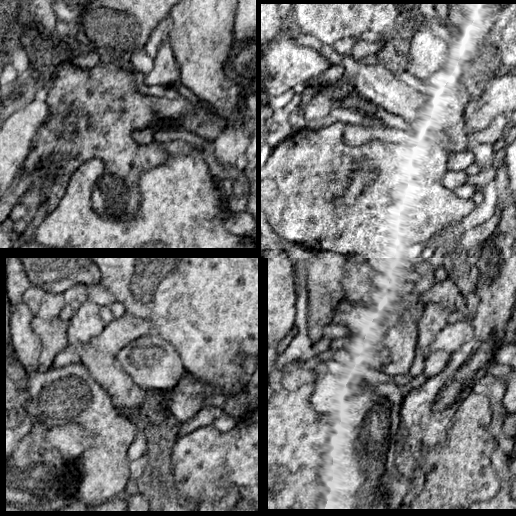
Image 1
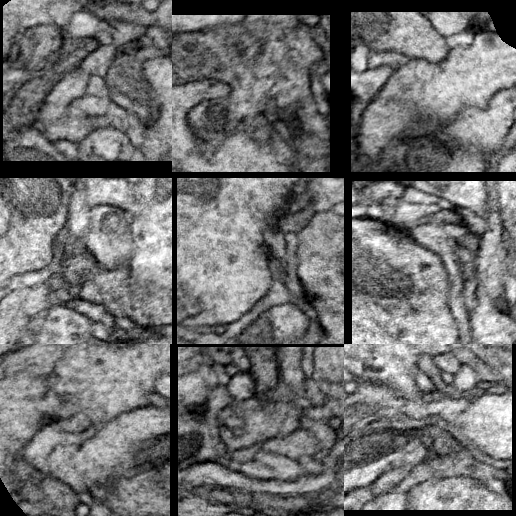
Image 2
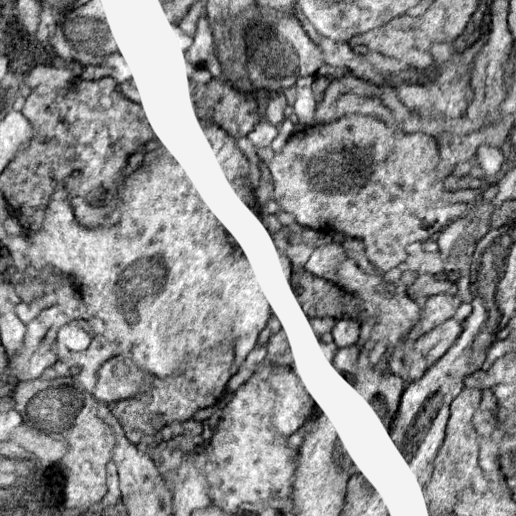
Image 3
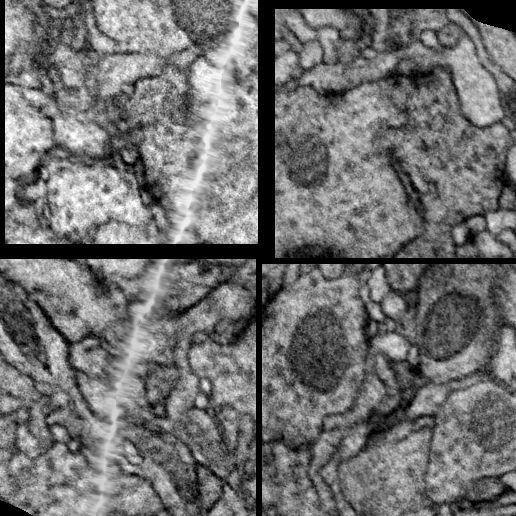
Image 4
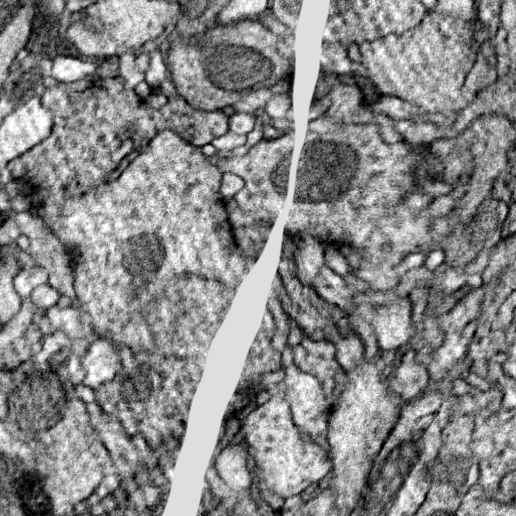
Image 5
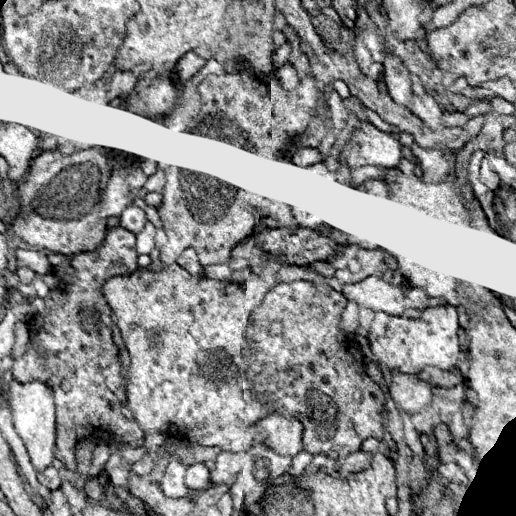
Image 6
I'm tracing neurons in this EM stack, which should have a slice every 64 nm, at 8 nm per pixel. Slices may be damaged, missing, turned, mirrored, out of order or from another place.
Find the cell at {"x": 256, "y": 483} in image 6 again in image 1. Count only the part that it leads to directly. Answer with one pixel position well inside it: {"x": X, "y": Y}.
{"x": 117, "y": 333}

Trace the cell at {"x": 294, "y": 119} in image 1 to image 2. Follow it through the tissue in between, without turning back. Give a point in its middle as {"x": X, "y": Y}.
{"x": 446, "y": 217}

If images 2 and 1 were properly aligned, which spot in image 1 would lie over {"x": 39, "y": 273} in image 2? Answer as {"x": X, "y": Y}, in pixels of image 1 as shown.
{"x": 136, "y": 441}

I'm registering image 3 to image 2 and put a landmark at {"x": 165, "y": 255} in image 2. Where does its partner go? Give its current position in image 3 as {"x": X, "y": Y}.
{"x": 173, "y": 348}

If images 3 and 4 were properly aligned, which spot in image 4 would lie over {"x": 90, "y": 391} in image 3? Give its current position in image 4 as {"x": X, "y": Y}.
{"x": 209, "y": 58}

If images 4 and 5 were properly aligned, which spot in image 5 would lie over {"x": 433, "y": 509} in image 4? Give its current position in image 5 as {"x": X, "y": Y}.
{"x": 430, "y": 9}

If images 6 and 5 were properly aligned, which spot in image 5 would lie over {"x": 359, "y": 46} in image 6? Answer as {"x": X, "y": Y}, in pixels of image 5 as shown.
{"x": 488, "y": 253}

